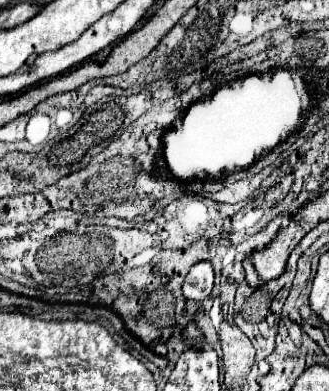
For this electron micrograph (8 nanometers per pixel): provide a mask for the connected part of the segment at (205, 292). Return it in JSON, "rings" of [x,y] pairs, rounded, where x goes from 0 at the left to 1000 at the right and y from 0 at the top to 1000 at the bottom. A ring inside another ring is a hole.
{"rings":[[[599,670],[562,711],[556,752],[574,767],[611,772],[611,767],[635,762],[641,742],[647,742],[647,685],[635,670]]]}

